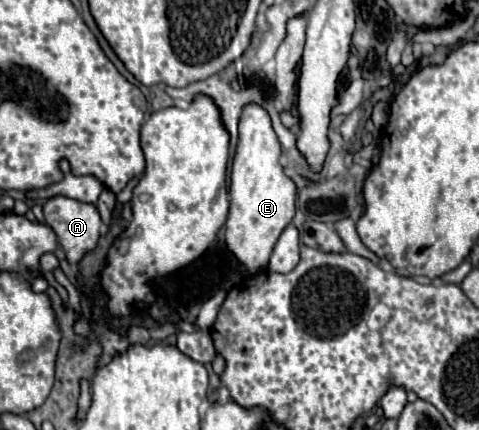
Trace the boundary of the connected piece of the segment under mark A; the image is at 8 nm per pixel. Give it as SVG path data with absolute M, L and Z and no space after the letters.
M55 195L43 203L43 215L65 249L69 263L77 265L77 261L97 245L101 217L93 203Z

